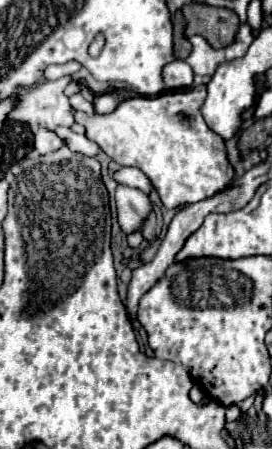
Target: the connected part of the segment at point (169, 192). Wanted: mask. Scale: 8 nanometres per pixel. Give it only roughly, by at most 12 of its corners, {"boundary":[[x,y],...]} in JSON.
{"boundary":[[205,85],[131,97],[75,121],[163,205],[235,181],[201,115]]}

